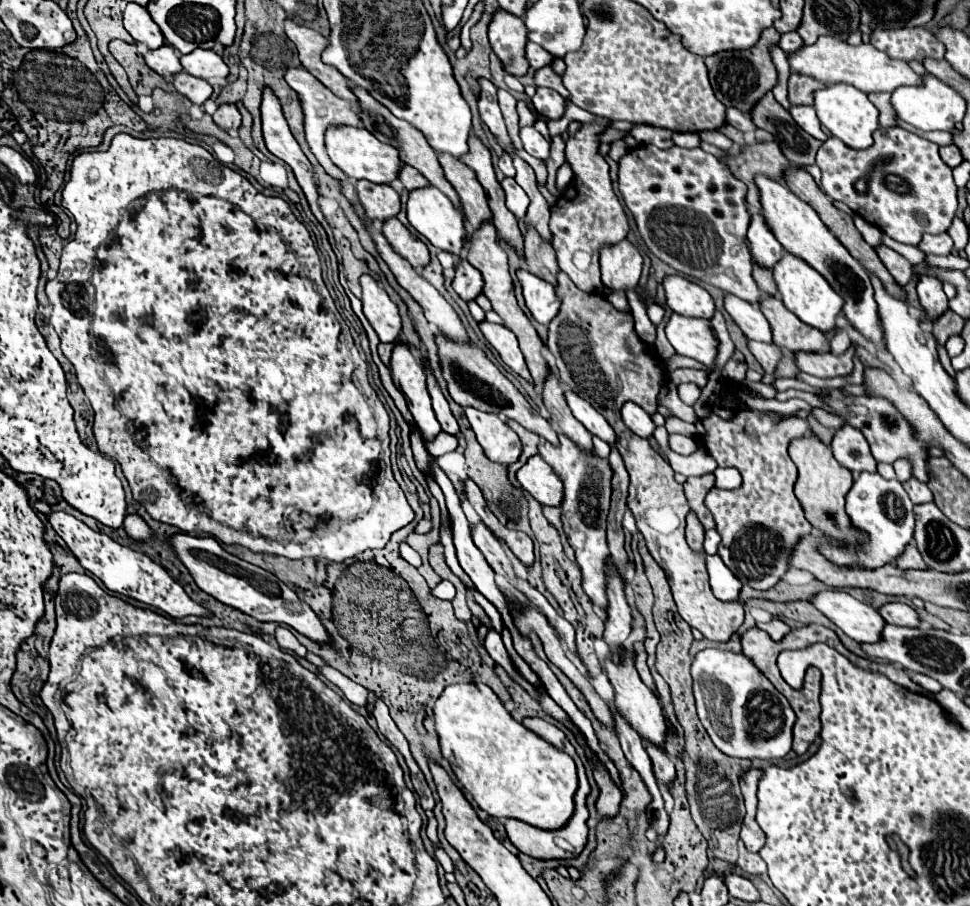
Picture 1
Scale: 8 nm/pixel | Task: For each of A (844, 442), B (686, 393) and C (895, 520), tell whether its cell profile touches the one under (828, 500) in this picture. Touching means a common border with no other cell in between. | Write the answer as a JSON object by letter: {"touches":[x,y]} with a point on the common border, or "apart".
{"A":{"touches":[839,462]},"B":"apart","C":{"touches":[849,522]}}

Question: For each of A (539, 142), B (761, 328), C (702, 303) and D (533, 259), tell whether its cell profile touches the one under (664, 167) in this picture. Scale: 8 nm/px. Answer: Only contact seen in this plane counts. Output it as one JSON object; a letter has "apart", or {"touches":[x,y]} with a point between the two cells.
{"A":"apart","B":{"touches":[741,299]},"C":{"touches":[688,277]},"D":"apart"}

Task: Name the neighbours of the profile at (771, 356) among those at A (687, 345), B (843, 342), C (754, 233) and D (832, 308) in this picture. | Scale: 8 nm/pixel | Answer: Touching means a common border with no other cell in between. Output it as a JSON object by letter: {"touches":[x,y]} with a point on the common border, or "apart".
{"A":"apart","B":"apart","C":"apart","D":"apart"}

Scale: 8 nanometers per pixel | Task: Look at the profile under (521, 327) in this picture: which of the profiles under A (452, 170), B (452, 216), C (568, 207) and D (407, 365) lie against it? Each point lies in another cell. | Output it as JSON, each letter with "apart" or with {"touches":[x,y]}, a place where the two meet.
{"A":{"touches":[480,224]},"B":{"touches":[466,242]},"C":"apart","D":"apart"}

